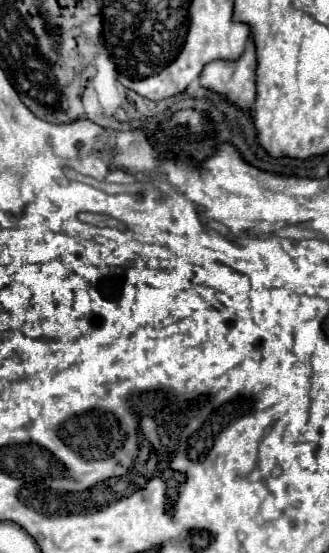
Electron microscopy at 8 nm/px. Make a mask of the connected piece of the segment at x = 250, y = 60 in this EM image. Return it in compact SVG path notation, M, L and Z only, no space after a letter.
M250 40L244 54L238 60L210 62L200 74L200 84L206 90L226 96L228 102L240 106L246 112L254 104L256 96L254 66L256 66L256 54L254 54L254 44Z

